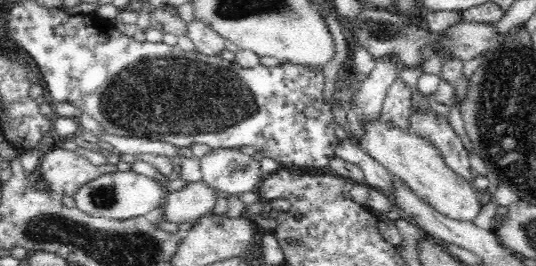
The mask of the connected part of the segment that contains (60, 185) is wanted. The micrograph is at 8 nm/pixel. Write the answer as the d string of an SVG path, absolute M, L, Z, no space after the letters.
M53 147L41 156L39 177L51 187L56 197L72 196L80 187L105 174L118 173L117 165L93 165L74 151Z

